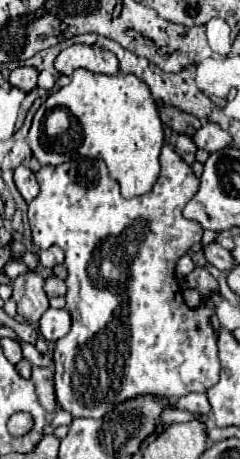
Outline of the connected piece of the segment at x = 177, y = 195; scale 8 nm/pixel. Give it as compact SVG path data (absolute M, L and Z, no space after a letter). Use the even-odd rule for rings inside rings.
M172 143L164 145L160 163L162 171L152 191L134 199L120 195L118 183L108 177L106 165L98 159L78 159L58 167L46 165L36 173L40 193L28 205L34 245L58 245L66 255L66 309L72 317L72 329L54 347L54 387L58 407L72 417L104 417L116 403L140 395L176 401L194 391L206 393L220 377L216 337L209 318L224 297L212 291L196 309L190 309L184 301L176 301L178 291L182 293L174 273L176 261L202 239L200 223L182 217L184 205L196 195L200 183L192 169L176 155Z

